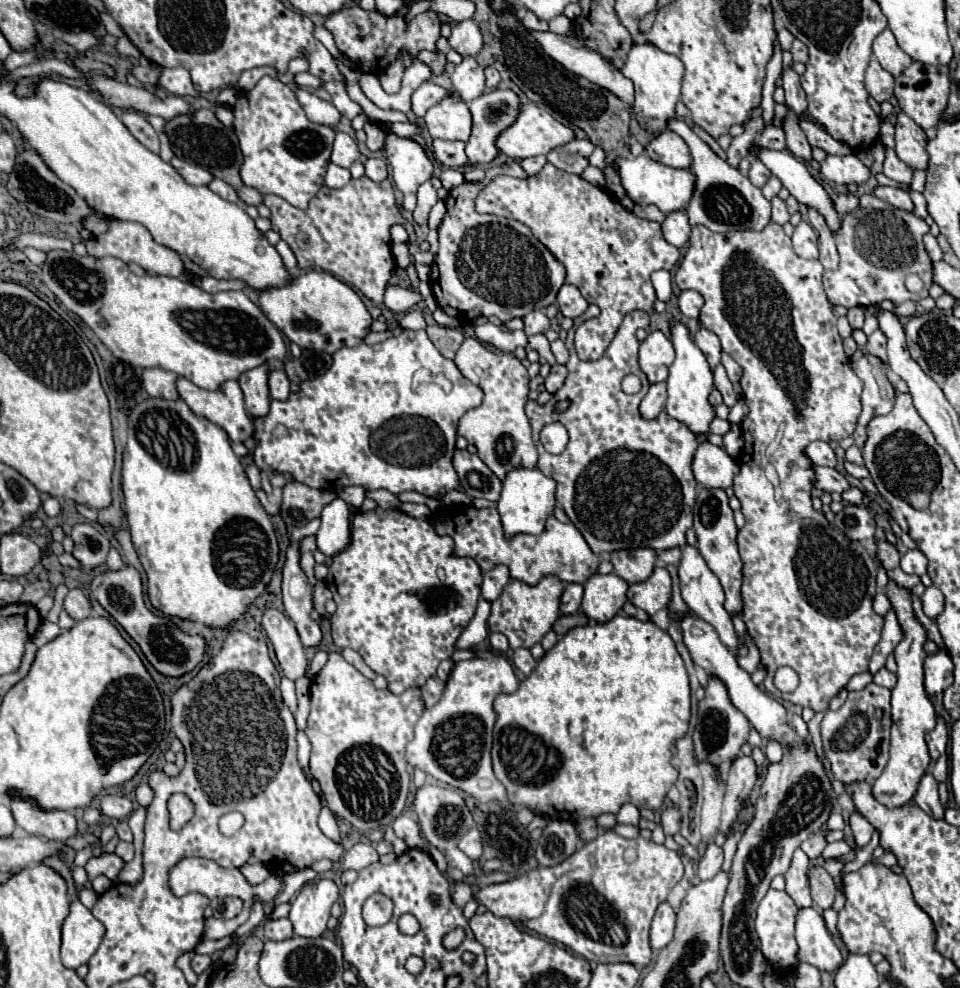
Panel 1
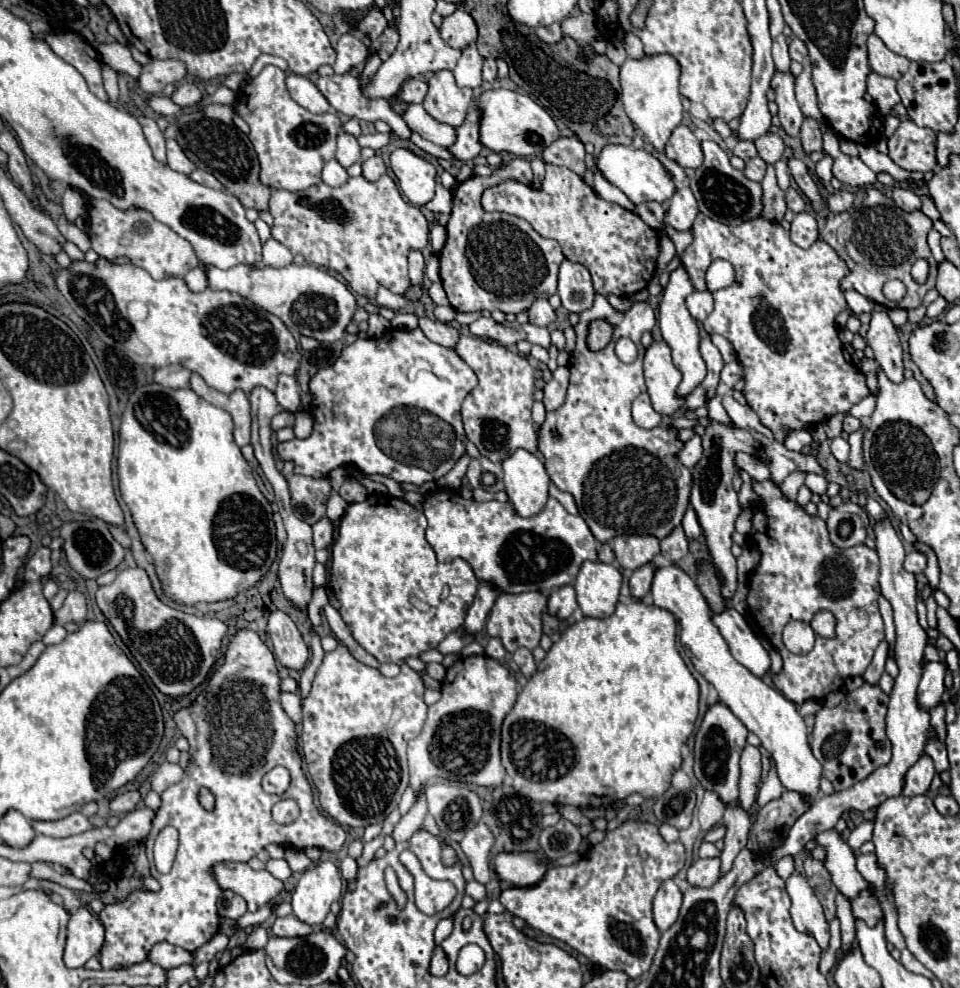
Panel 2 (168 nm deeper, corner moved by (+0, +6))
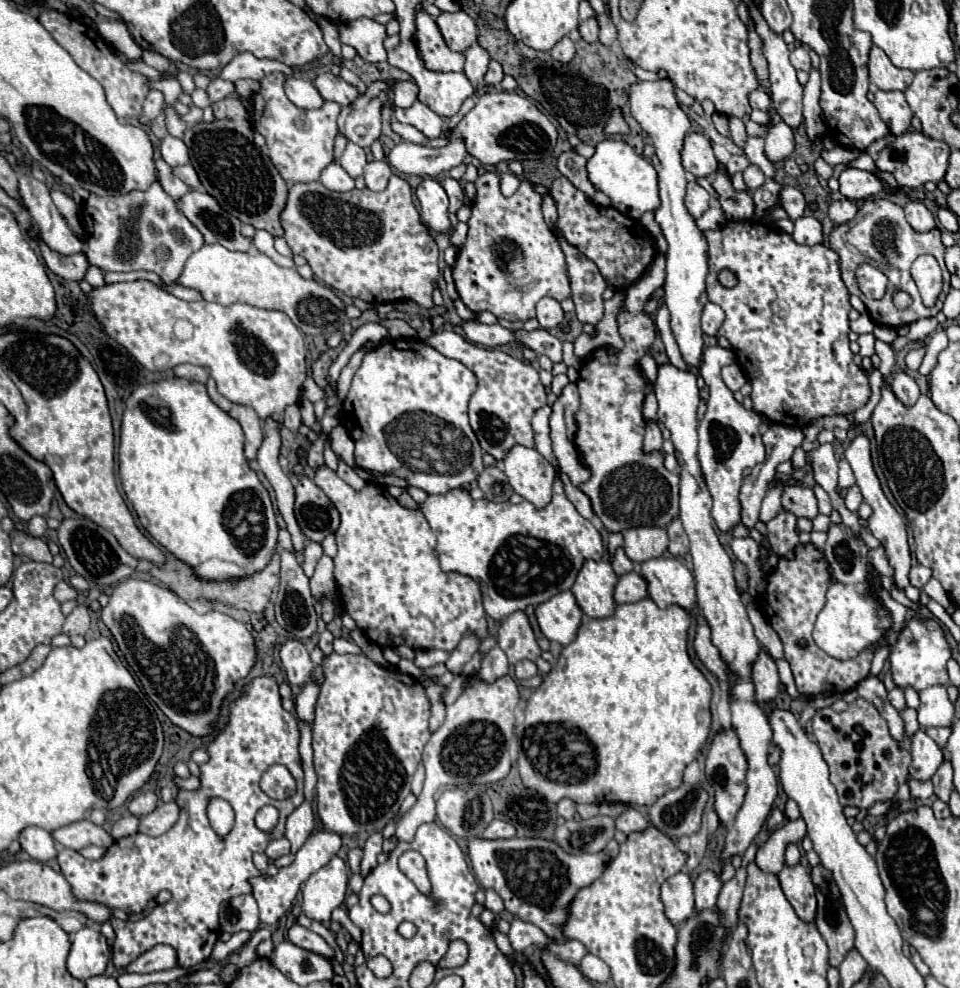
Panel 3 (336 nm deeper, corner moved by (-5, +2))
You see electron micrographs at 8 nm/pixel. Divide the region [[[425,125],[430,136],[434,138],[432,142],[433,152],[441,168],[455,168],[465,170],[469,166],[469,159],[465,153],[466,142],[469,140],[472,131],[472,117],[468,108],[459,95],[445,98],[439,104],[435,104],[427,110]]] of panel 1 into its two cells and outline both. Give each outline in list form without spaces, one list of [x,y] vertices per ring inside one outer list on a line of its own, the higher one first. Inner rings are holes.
[[[459,95],[445,98],[427,110],[425,125],[430,136],[445,141],[467,142],[472,131],[472,117]]]
[[[434,139],[432,144],[435,159],[441,168],[465,170],[469,166],[465,153],[466,142]]]

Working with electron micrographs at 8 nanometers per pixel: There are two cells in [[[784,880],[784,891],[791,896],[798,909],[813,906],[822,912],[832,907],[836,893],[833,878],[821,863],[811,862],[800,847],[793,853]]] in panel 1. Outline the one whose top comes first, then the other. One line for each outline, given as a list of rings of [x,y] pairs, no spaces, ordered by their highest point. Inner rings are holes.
[[[799,847],[793,853],[791,865],[784,874],[786,883],[784,891],[791,896],[798,909],[813,906],[808,878],[808,872],[812,865],[813,862]]]
[[[813,863],[809,869],[808,878],[813,907],[819,909],[820,912],[832,907],[836,884],[825,868],[822,868],[821,863]]]

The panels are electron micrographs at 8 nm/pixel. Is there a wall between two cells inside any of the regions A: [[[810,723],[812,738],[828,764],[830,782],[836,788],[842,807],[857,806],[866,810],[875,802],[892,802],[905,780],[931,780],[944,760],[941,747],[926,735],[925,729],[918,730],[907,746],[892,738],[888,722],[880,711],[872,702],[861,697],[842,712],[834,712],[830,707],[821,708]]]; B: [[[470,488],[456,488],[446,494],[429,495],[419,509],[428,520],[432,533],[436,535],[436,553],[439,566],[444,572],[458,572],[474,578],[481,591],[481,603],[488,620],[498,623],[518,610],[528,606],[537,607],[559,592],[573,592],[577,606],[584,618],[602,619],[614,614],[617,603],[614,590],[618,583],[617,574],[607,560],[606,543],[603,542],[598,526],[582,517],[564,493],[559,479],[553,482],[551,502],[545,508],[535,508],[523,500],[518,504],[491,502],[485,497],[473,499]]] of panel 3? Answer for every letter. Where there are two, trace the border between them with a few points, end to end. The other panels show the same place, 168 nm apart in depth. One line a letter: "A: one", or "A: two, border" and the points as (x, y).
A: two, border (907, 745), (911, 755), (908, 766), (909, 778)
B: two, border (605, 559), (588, 559), (577, 573), (570, 588), (571, 590)

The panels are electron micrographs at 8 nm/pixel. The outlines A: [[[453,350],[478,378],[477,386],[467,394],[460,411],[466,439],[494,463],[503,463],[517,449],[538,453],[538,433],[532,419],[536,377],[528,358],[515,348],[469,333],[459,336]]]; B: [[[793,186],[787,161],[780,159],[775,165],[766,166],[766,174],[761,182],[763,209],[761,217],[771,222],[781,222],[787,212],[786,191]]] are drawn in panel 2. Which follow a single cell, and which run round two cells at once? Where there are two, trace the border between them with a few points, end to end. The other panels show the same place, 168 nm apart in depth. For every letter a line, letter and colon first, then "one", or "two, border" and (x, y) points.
A: one
B: two, border (774, 165), (776, 182), (785, 191)

